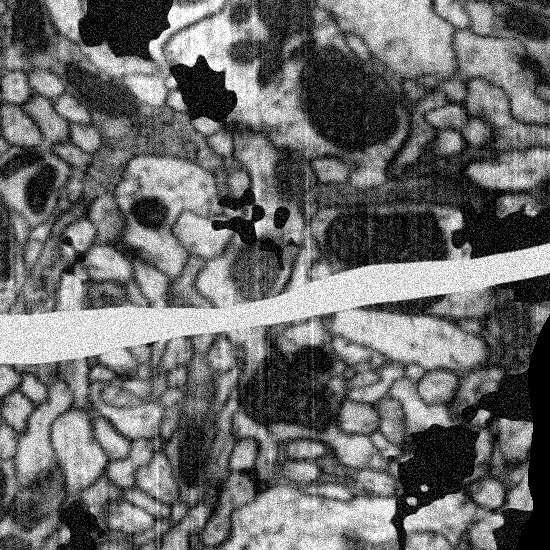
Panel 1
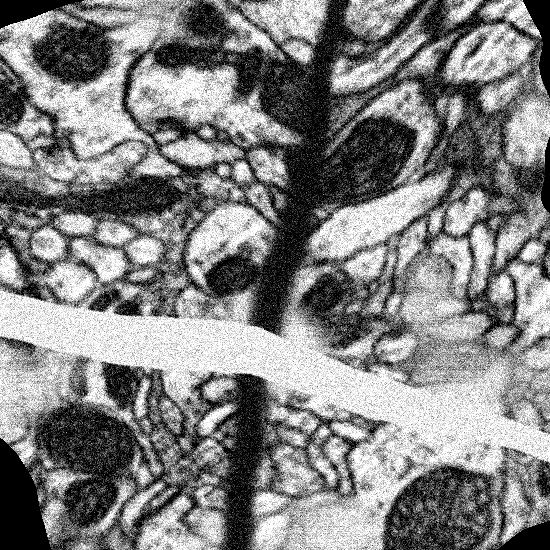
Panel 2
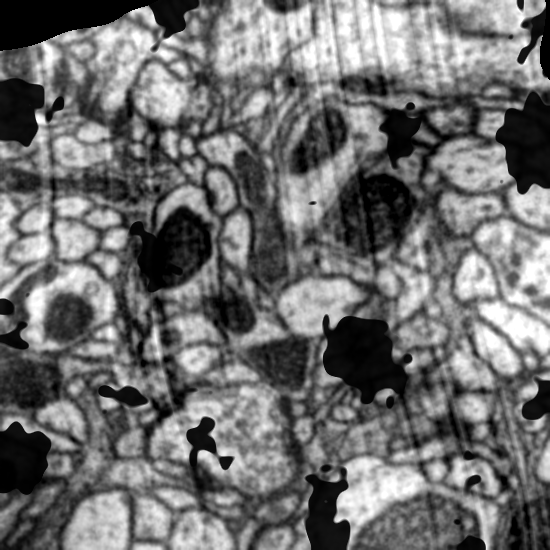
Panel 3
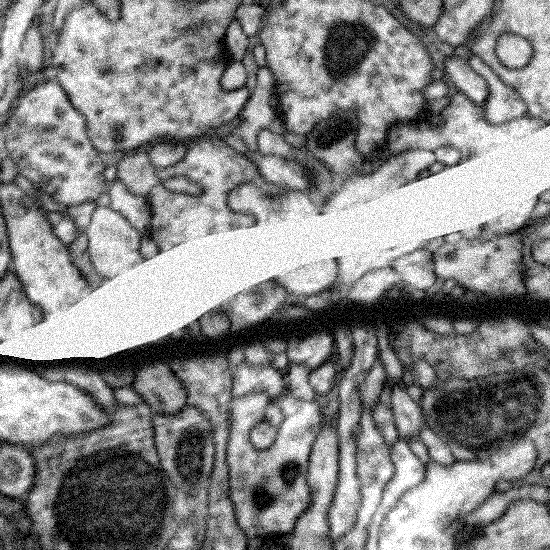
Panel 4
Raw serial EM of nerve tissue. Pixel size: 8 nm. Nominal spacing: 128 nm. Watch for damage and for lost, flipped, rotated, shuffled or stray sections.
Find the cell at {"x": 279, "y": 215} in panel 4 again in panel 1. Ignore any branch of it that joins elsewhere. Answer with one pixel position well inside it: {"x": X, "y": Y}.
{"x": 409, "y": 337}

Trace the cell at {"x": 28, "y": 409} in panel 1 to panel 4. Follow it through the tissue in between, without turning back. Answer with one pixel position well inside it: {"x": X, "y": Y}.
{"x": 422, "y": 9}

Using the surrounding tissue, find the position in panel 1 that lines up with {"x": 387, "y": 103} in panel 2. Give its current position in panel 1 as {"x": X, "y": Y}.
{"x": 442, "y": 206}

